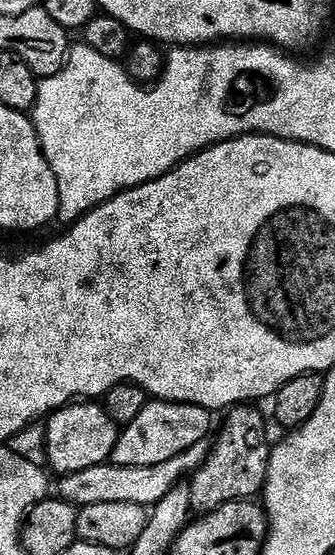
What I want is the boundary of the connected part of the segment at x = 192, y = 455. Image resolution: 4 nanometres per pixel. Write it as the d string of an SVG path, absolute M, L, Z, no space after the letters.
M204 439L199 441L199 445L191 445L191 449L179 453L179 457L171 457L171 461L162 461L160 465L115 465L112 461L100 463L91 469L83 469L80 473L64 476L58 487L56 484L55 491L60 498L66 499L78 509L87 505L100 505L102 501L152 509L156 503L163 501L163 497L167 497L167 493L171 493L201 468L209 456L210 448L210 440Z

